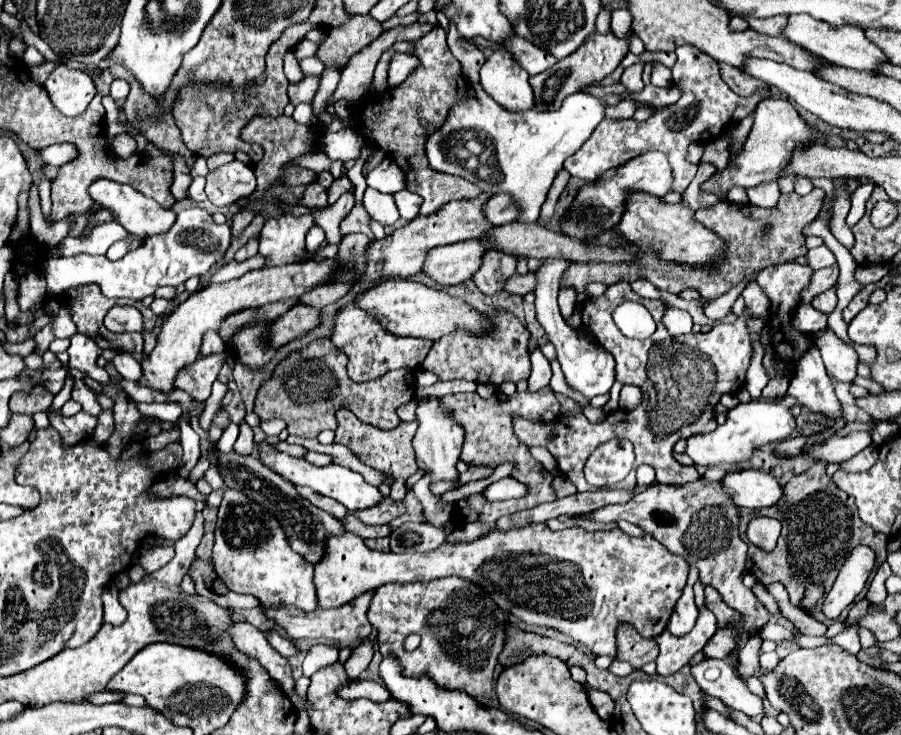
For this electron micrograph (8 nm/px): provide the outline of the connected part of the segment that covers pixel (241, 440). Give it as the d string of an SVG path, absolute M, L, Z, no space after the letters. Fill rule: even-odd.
M246 420L240 422L240 436L234 444L234 450L242 452L242 454L252 454L252 446L254 446L254 432L252 428L246 424Z

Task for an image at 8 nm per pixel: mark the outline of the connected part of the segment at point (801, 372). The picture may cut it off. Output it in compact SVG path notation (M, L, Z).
M812 346L810 352L806 352L806 356L802 356L798 360L796 374L792 376L788 392L780 398L774 398L774 400L780 402L786 396L796 398L796 402L800 406L808 408L814 414L822 414L828 420L838 422L844 418L842 404L836 398L832 380L826 374L826 368L820 358L820 350L816 346Z

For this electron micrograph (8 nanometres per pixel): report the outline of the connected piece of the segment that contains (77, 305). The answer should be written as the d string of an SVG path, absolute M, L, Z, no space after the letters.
M98 288L98 292L96 292L96 298L84 298L84 300L72 300L72 320L74 320L74 324L78 326L78 332L80 334L84 334L84 336L88 336L88 338L92 338L100 348L108 348L108 350L126 350L126 352L142 352L144 350L144 334L142 332L132 332L132 334L116 334L116 332L110 332L106 326L104 326L104 316L106 316L106 312L114 306L114 304L118 304L116 300L108 300L108 298L104 298L104 294L100 292L100 288Z

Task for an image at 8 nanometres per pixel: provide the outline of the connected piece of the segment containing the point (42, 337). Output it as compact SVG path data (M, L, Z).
M48 322L40 332L34 334L34 342L36 342L36 348L34 352L46 352L48 350L48 344L54 340L54 332L52 332L52 322Z

